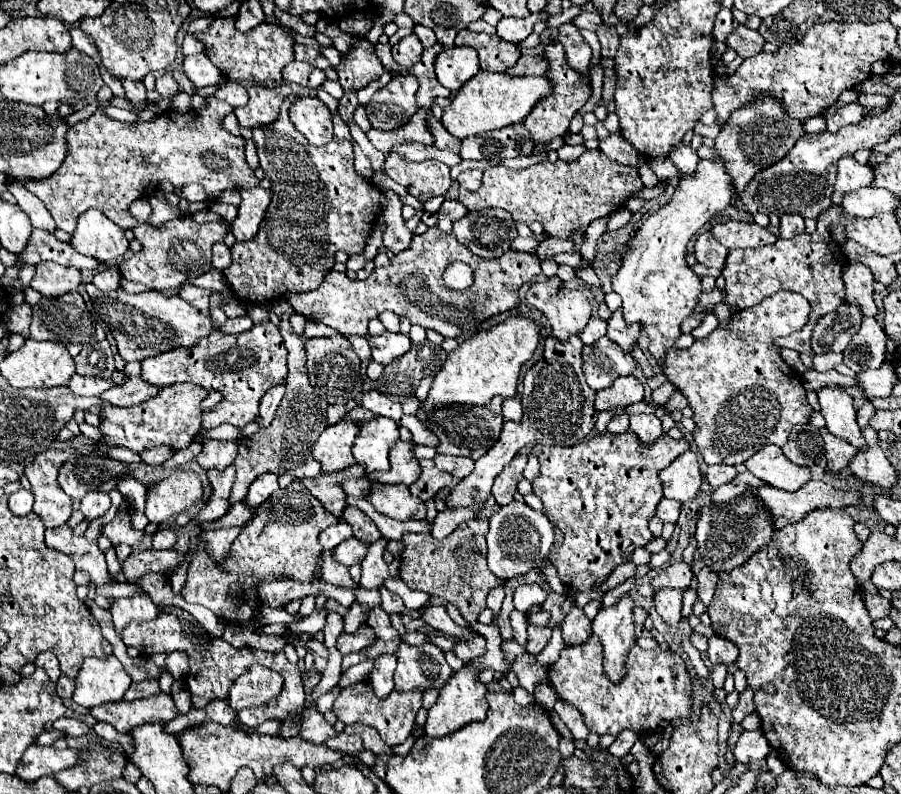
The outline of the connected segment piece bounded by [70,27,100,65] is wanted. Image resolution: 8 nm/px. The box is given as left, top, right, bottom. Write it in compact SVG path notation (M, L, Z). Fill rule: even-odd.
M72 27L72 29L70 29L70 35L72 35L72 45L74 45L78 51L90 55L90 57L100 65L100 57L98 57L98 51L96 51L94 41L92 41L90 37L86 37L78 27Z

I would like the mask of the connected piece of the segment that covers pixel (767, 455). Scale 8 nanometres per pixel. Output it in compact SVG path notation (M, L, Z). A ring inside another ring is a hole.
M776 445L762 447L744 465L758 479L766 481L772 487L784 489L784 491L796 491L798 487L810 481L810 471L806 467L798 467L786 461L782 449Z

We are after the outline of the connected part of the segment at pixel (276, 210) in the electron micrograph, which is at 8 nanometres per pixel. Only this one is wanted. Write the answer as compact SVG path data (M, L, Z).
M294 93L286 97L282 105L282 115L274 123L252 129L260 167L264 169L264 175L272 181L274 199L264 215L258 235L252 241L236 241L232 245L232 265L222 271L230 283L234 299L238 299L240 303L260 305L272 299L280 299L286 293L318 289L324 275L332 271L336 263L334 253L338 249L344 249L348 255L364 251L366 235L380 215L380 189L354 171L352 143L334 137L324 147L310 145L288 117L288 111L296 99L298 95Z

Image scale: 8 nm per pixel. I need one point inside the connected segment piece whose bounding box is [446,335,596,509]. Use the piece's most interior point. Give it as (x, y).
(558, 406)

